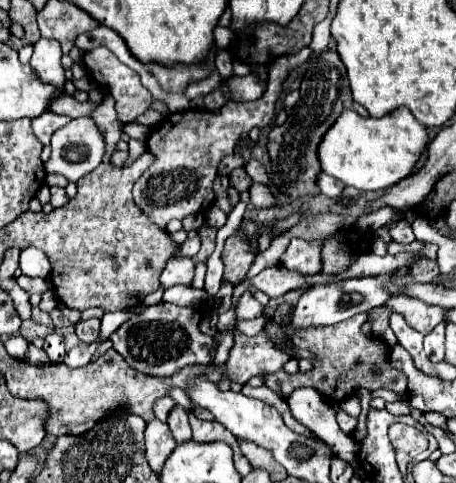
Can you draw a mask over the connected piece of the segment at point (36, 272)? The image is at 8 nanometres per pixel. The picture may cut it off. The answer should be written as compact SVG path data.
M28 247L20 253L20 269L28 277L46 279L50 275L48 257L40 249L34 249L34 247Z

